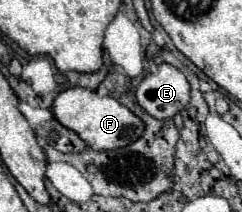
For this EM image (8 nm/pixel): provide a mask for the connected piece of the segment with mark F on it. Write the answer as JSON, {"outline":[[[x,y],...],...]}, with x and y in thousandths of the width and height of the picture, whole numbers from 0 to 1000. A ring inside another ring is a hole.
{"outline":[[[281,415],[240,443],[223,472],[215,528],[248,585],[298,604],[372,698],[388,708],[488,708],[554,660],[570,660],[595,623],[595,575],[537,528],[512,491],[496,491],[471,453],[413,453],[388,425],[355,415]]]}

